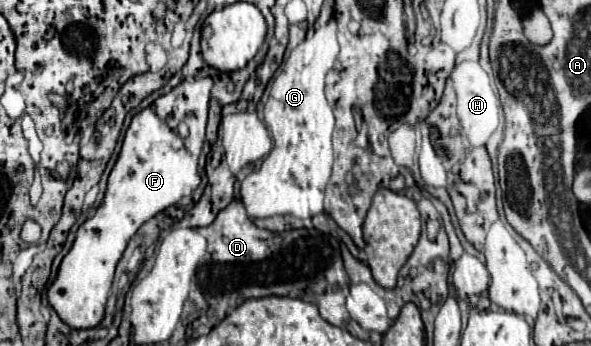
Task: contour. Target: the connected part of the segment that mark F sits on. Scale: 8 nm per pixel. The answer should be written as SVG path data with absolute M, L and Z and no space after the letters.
M209 77L183 81L133 117L119 159L109 175L105 199L95 215L77 229L75 243L63 257L57 279L47 289L49 305L65 323L69 323L69 327L91 329L101 323L115 267L129 239L145 221L199 187L201 177L197 171L197 159L205 143L211 87L213 79Z

